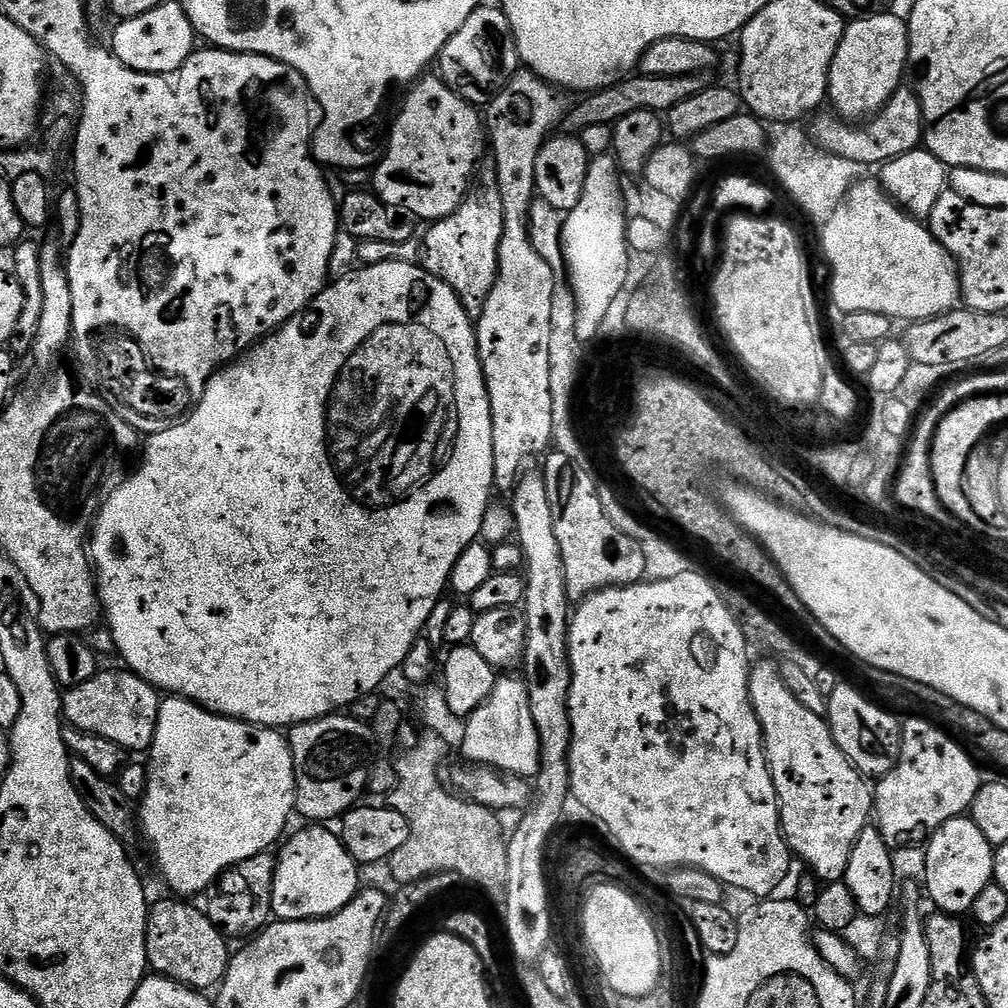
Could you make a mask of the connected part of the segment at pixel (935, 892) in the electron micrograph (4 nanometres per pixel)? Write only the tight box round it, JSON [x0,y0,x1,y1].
[922,815,994,917]

